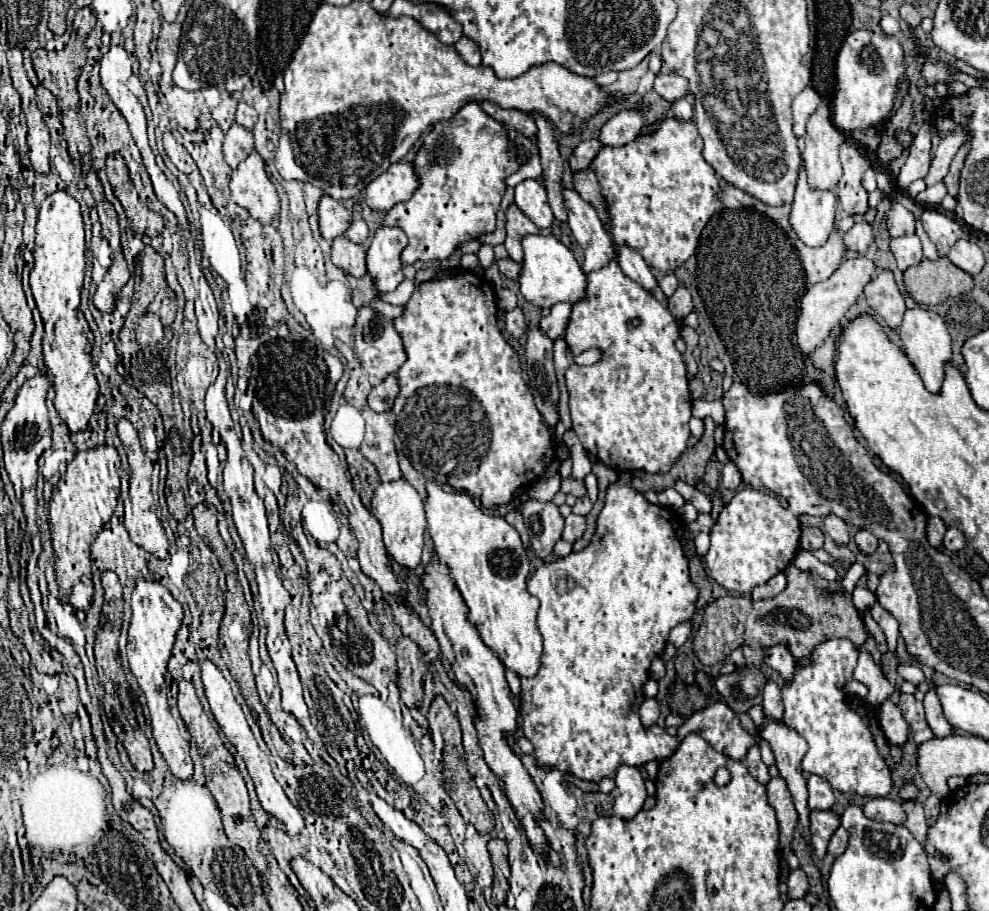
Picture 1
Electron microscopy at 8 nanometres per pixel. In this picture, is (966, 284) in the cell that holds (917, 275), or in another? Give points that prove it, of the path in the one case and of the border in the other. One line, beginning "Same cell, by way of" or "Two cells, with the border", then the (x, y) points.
Same cell, by way of (941, 287)

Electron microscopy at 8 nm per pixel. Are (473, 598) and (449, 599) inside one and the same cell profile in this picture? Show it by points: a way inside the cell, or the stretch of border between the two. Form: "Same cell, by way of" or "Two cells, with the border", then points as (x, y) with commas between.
Two cells, with the border (435, 557), (448, 568), (450, 578), (466, 605), (469, 621), (480, 633), (484, 644), (504, 663), (505, 669)

